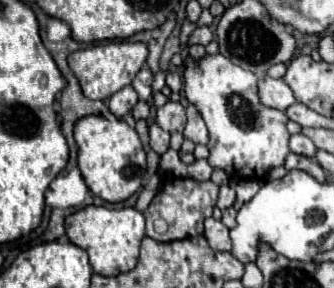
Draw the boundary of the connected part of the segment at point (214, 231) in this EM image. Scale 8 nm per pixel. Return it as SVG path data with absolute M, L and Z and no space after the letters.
M206 218L204 222L204 236L210 244L210 248L218 250L218 252L228 252L230 250L230 236L228 236L228 228L214 218Z

